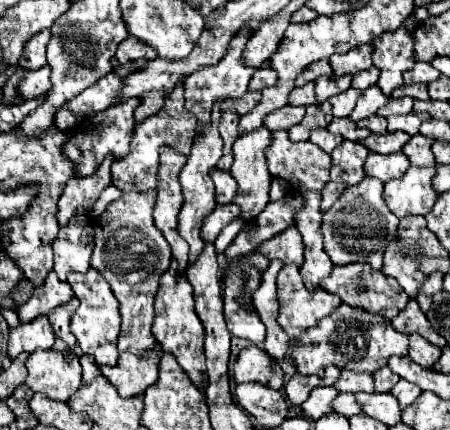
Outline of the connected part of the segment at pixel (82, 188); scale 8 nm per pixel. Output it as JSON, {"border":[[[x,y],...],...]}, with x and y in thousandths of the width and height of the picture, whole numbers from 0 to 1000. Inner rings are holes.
{"border":[[[229,372],[229,381],[216,391],[207,409],[193,414],[158,414],[131,460],[131,521],[149,521],[162,502],[184,502],[207,488],[207,474],[216,470],[220,451],[247,428],[247,377]]]}

